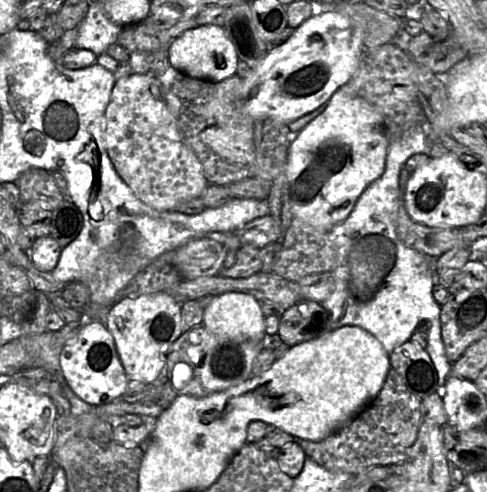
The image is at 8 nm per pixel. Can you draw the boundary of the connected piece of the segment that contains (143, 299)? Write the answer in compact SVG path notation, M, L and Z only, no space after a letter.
M166 292L117 300L107 309L104 325L113 336L128 380L145 384L157 379L166 365L170 347L183 333L180 304Z

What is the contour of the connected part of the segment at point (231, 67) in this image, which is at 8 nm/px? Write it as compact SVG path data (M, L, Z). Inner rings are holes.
M215 24L197 25L173 39L167 48L167 56L172 67L191 77L220 82L236 74L238 55L234 44L223 27Z

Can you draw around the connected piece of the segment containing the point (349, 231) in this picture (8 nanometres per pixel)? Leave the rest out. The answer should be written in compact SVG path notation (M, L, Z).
M425 116L425 122L422 125L412 126L399 138L390 142L384 173L362 192L348 217L330 230L330 238L336 248L336 266L333 270L335 288L331 295L320 304L331 315L333 330L343 326L360 327L374 335L388 354L409 341L416 329L424 332L428 335L427 346L424 350L429 354L436 368L438 392L450 376L452 363L446 356L442 340L441 306L432 294L433 286L437 283L437 259L406 246L397 235L401 170L412 155L418 153L428 155L432 144L436 141L437 135Z

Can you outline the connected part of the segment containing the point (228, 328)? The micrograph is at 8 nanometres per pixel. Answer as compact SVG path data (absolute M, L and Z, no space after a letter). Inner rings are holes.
M241 292L213 296L204 308L202 324L219 336L235 341L261 342L266 334L259 301Z

